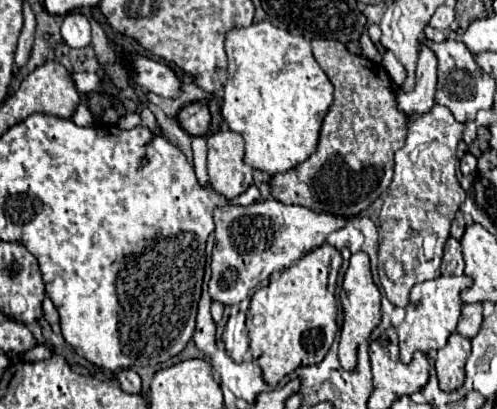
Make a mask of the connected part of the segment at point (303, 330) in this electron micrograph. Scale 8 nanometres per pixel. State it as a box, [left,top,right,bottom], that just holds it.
[247,245,341,385]

